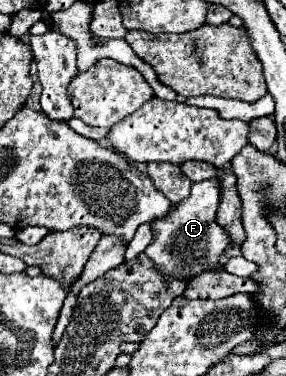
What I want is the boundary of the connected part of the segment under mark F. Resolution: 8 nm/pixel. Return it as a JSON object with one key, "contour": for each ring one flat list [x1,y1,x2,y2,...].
{"contour":[[207,179,193,183,191,195,187,199,175,203,165,217,151,221,153,241,151,245,147,245,145,255,153,261,155,269,165,279,191,281,193,277,205,271,213,271,221,265,221,255,229,247,229,235,215,221,217,205,219,205,219,181]]}

